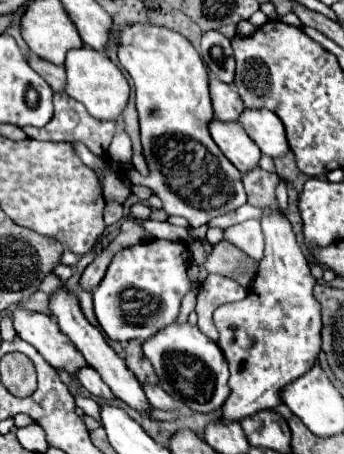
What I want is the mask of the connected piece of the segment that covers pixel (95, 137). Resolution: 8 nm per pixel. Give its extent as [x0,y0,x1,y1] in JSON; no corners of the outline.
[24,92,120,188]

